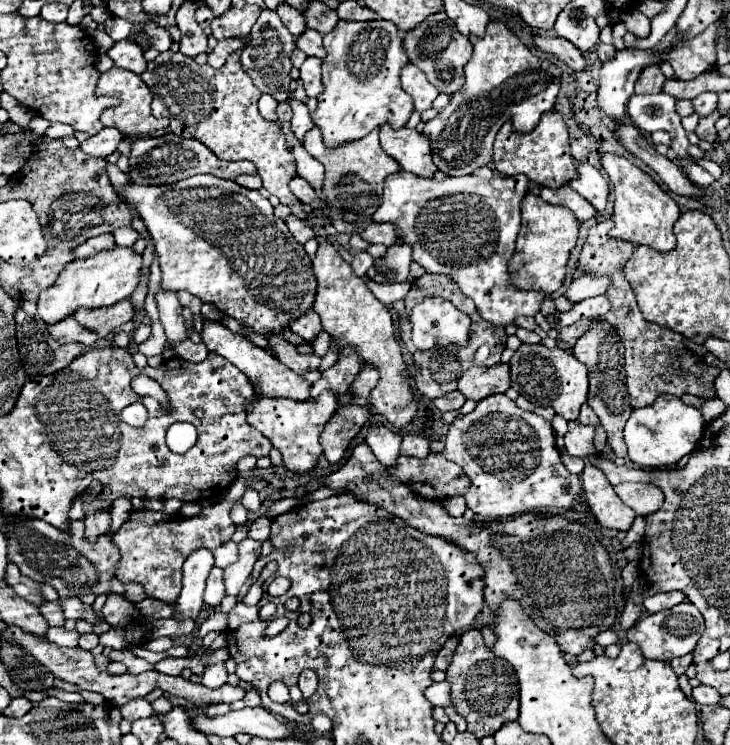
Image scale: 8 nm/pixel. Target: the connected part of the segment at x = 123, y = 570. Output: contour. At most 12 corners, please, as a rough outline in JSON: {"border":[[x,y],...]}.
{"border":[[238,477],[223,502],[182,518],[134,510],[112,534],[120,582],[174,604],[182,564],[216,550],[236,530],[230,508]]}

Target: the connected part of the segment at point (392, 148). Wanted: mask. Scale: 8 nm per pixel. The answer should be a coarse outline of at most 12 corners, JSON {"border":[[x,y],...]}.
{"border":[[380,128],[382,148],[402,170],[436,174],[430,140],[418,130]]}

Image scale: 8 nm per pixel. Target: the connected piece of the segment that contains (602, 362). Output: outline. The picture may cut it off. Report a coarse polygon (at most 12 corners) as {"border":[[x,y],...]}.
{"border":[[598,322],[572,348],[588,366],[588,406],[626,458],[632,406],[624,346]]}

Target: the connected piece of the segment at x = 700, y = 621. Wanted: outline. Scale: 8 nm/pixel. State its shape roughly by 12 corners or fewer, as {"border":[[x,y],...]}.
{"border":[[692,602],[642,618],[628,642],[644,658],[692,652],[704,618]]}

